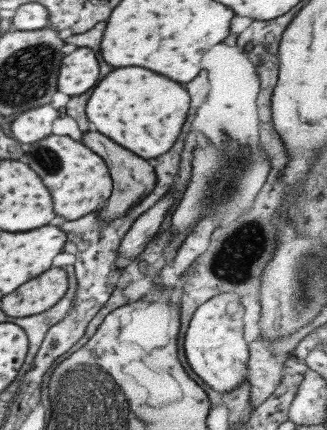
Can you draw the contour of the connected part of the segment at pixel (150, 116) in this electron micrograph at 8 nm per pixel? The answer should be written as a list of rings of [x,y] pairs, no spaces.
[[[117,68],[109,72],[87,100],[87,118],[95,130],[147,160],[165,154],[173,146],[185,124],[187,110],[187,90],[147,68]]]

